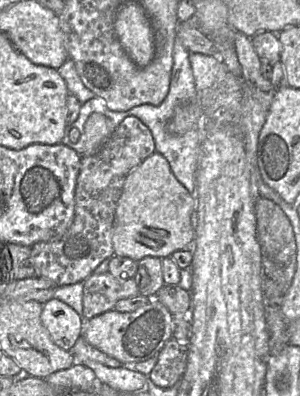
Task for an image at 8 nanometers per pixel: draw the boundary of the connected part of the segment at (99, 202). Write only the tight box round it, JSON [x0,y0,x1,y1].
[30,117,155,286]

